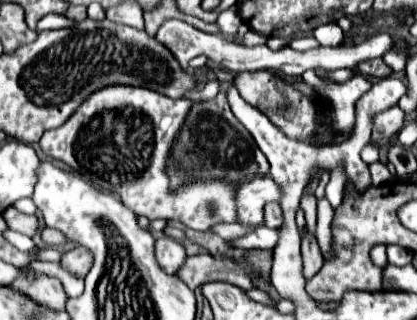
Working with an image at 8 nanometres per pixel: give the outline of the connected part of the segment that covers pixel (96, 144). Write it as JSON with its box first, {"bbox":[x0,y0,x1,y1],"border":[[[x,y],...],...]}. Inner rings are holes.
{"bbox":[40,85,238,231],"border":[[[108,85],[92,95],[88,95],[82,105],[70,115],[70,119],[60,125],[58,129],[50,129],[42,135],[40,147],[48,157],[54,157],[68,167],[76,169],[82,177],[98,185],[100,189],[112,191],[120,197],[120,201],[132,209],[136,215],[144,215],[152,219],[178,219],[186,227],[196,231],[208,231],[216,223],[234,223],[236,219],[236,205],[234,205],[234,189],[238,183],[224,183],[224,181],[196,181],[188,183],[186,187],[178,189],[178,193],[170,193],[170,181],[164,173],[168,151],[172,149],[174,135],[182,127],[186,113],[192,101],[186,99],[170,99],[162,93],[152,89],[134,87],[134,85]]]}

